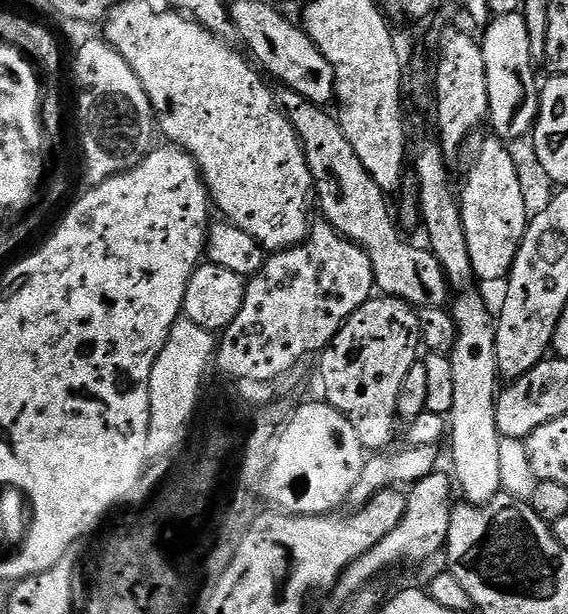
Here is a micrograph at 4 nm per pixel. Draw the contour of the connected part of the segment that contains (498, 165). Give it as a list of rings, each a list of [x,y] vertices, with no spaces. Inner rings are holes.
[[[496,137],[488,138],[482,141],[465,175],[465,188],[460,188],[459,202],[471,269],[482,284],[500,284],[508,280],[525,230],[528,229],[531,210],[525,204],[521,175],[517,172],[517,163],[512,153],[505,148],[508,146]]]

